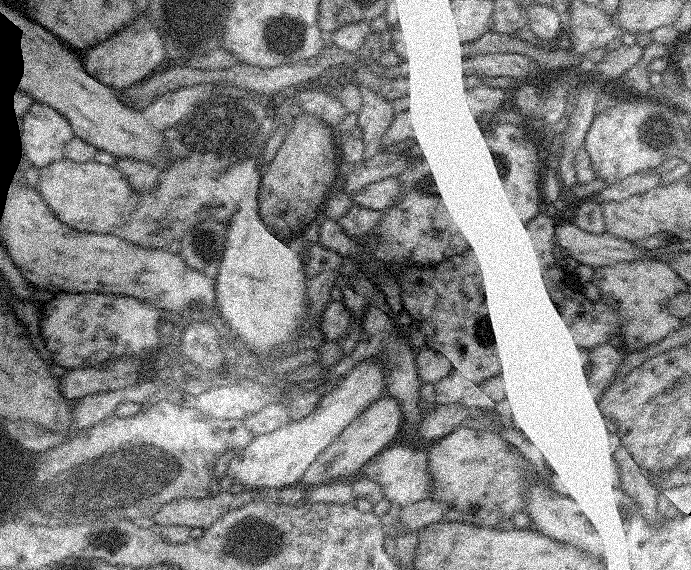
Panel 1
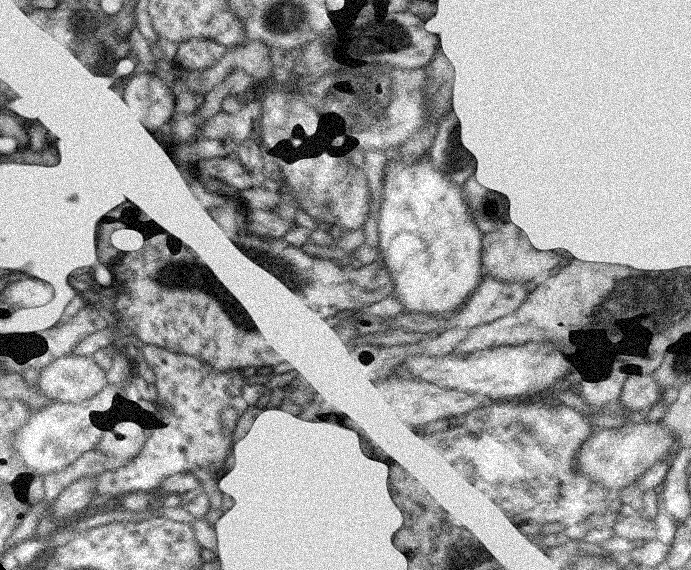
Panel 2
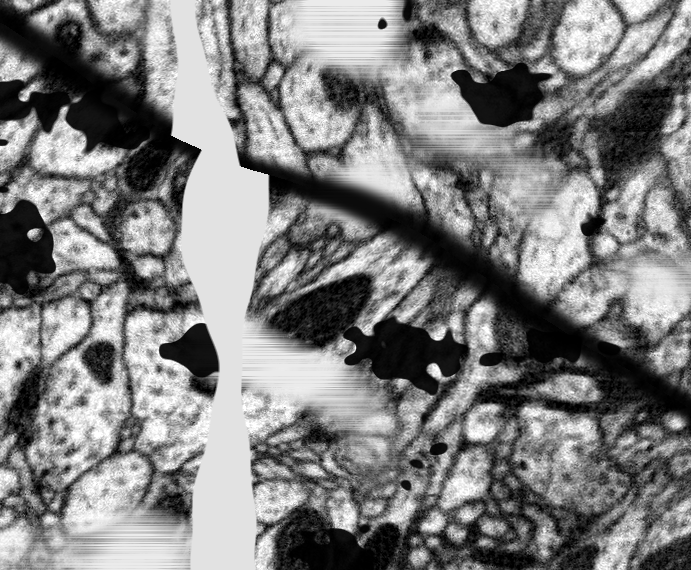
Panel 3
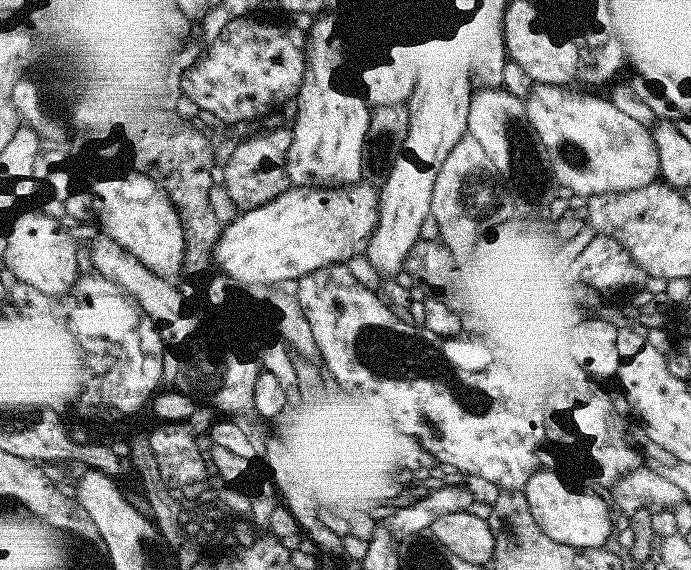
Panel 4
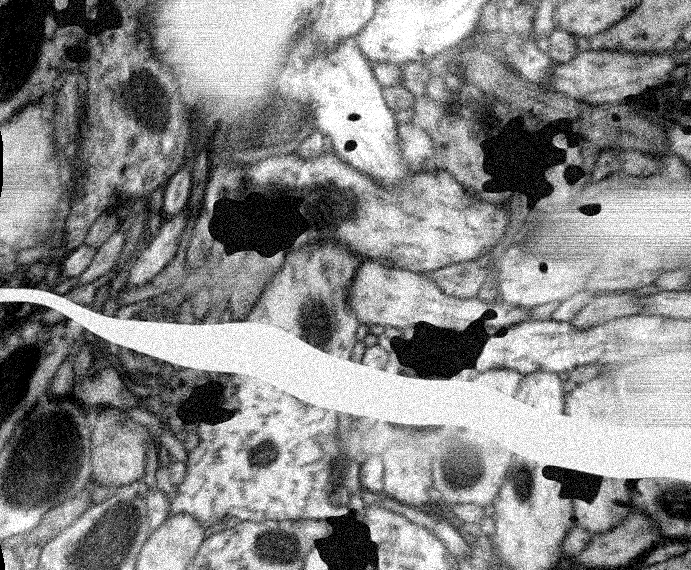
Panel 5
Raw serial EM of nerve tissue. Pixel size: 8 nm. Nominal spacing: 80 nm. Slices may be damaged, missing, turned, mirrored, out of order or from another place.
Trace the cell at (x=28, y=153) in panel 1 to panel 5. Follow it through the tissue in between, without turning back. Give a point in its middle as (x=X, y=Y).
(x=627, y=264)

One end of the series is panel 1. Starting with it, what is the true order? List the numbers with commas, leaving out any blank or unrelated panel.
1, 2, 4, 3, 5

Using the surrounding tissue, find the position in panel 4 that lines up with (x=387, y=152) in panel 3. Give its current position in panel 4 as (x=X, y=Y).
(x=315, y=115)

